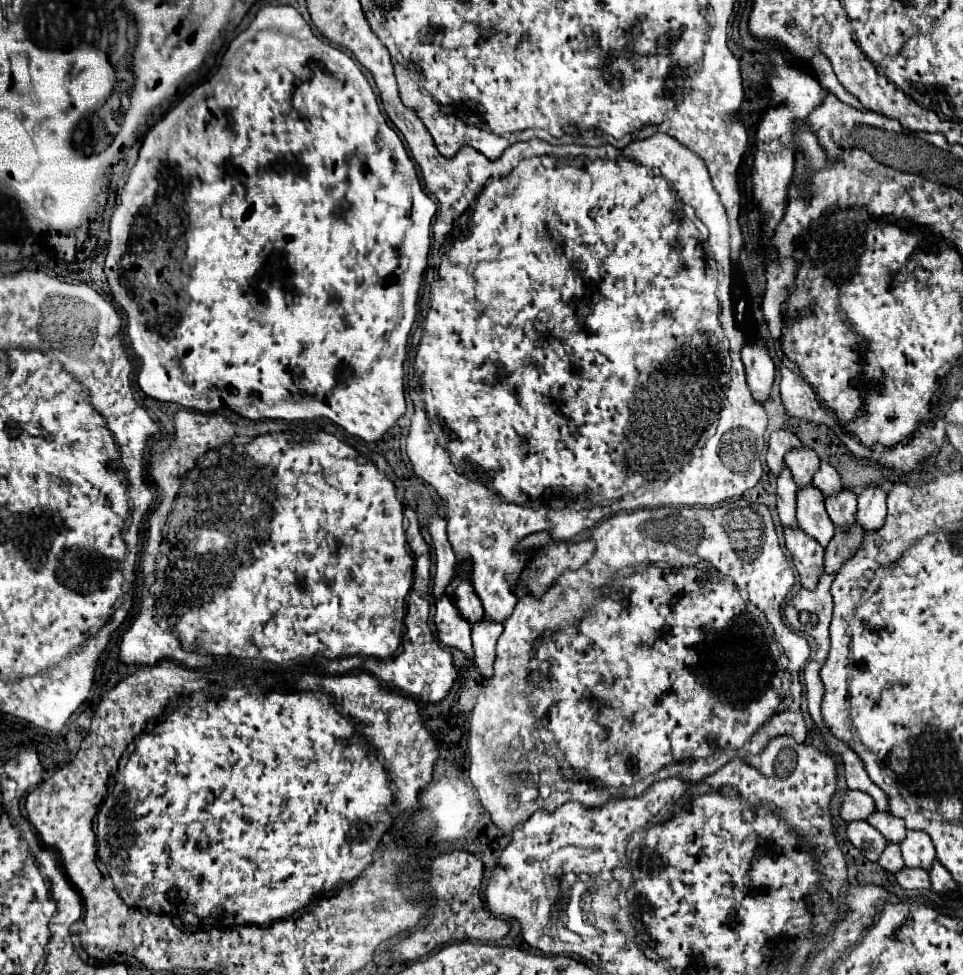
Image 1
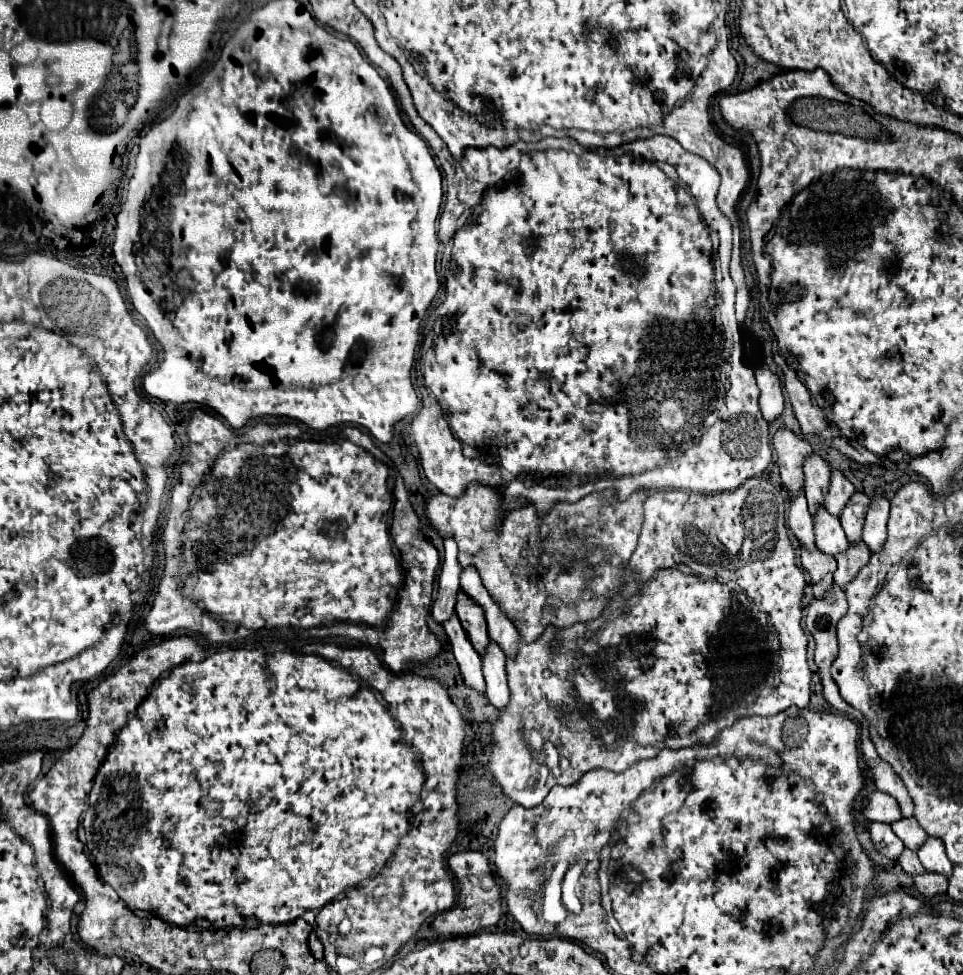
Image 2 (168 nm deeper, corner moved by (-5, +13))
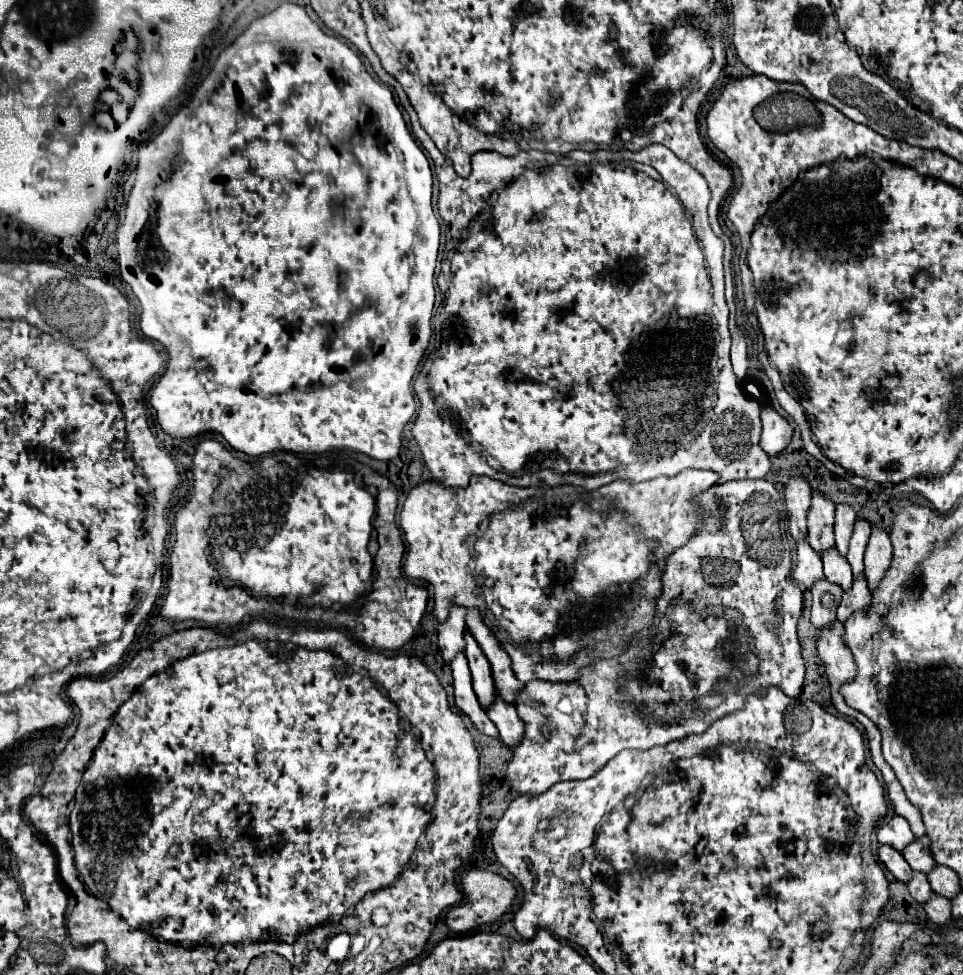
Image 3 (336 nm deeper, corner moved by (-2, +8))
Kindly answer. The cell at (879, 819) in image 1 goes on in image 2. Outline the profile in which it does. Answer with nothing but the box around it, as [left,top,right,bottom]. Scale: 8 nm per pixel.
[891,818,927,850]

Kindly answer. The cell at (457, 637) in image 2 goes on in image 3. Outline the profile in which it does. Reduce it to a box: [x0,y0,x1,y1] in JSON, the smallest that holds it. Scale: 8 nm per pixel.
[452,653,498,737]

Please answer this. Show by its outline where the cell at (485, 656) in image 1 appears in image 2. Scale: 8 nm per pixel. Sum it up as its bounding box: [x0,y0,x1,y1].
[483,640,509,708]

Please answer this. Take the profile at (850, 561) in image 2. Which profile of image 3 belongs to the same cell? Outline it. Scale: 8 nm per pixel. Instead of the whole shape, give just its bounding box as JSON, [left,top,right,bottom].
[838,577,870,623]

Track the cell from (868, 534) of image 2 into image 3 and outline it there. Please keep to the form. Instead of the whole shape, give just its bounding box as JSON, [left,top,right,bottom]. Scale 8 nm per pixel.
[864,525,892,593]

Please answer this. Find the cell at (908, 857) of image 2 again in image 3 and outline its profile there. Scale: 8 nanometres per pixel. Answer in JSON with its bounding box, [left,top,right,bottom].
[908,871,932,905]

